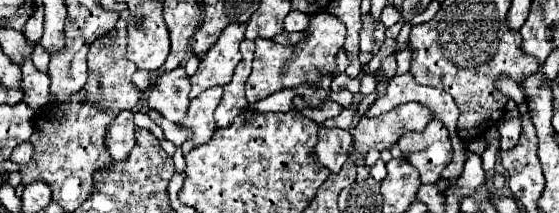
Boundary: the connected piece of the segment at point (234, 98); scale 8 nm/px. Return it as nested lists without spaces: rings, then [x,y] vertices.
[[[249,39],[241,41],[241,63],[235,67],[235,75],[233,79],[223,87],[223,99],[219,103],[219,107],[215,109],[215,123],[217,127],[229,127],[233,123],[233,119],[247,109],[247,99],[245,99],[245,81],[251,73],[251,61],[253,61],[253,51],[255,45]]]

